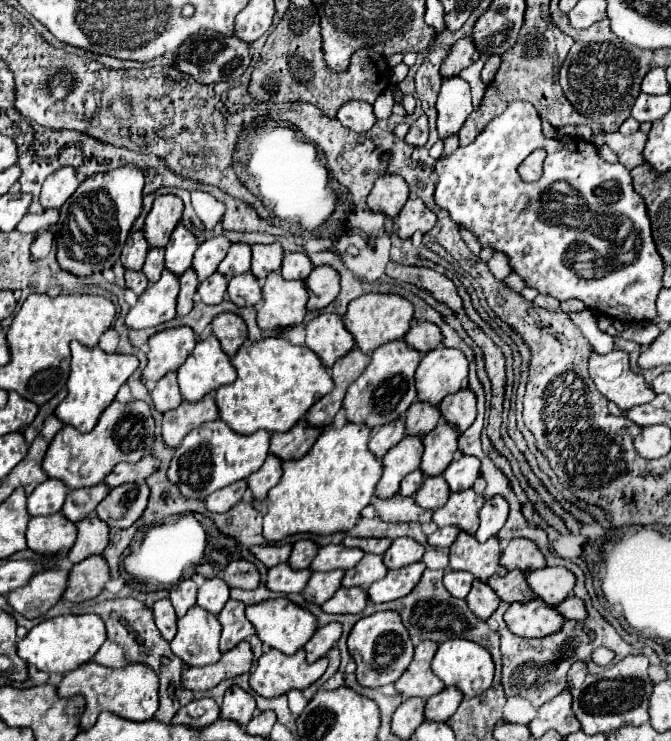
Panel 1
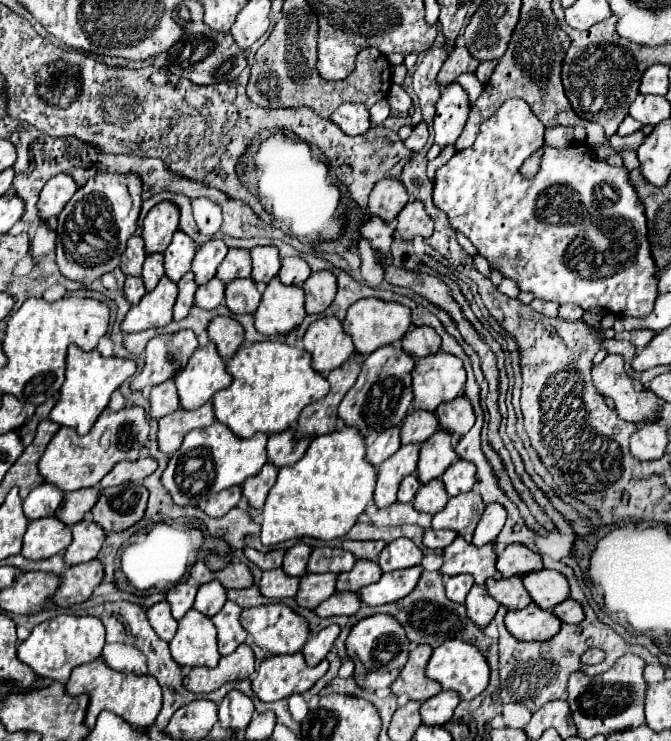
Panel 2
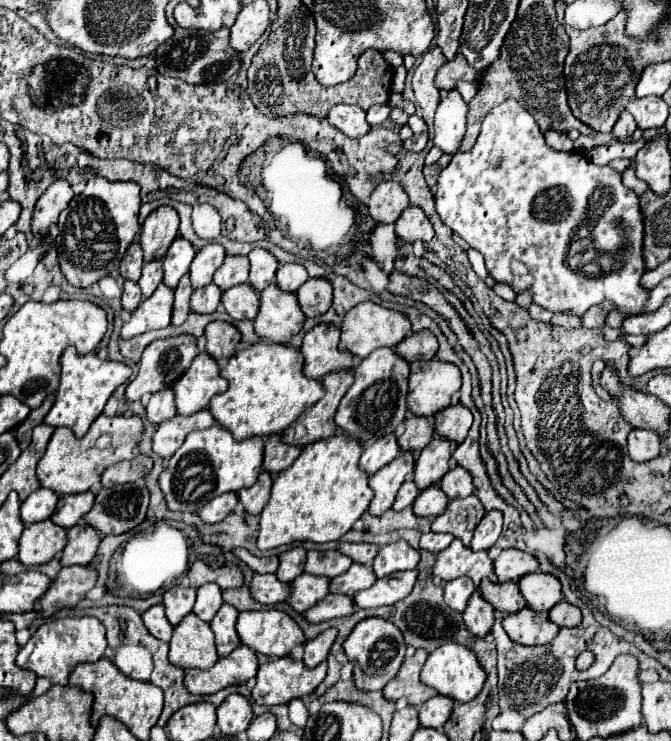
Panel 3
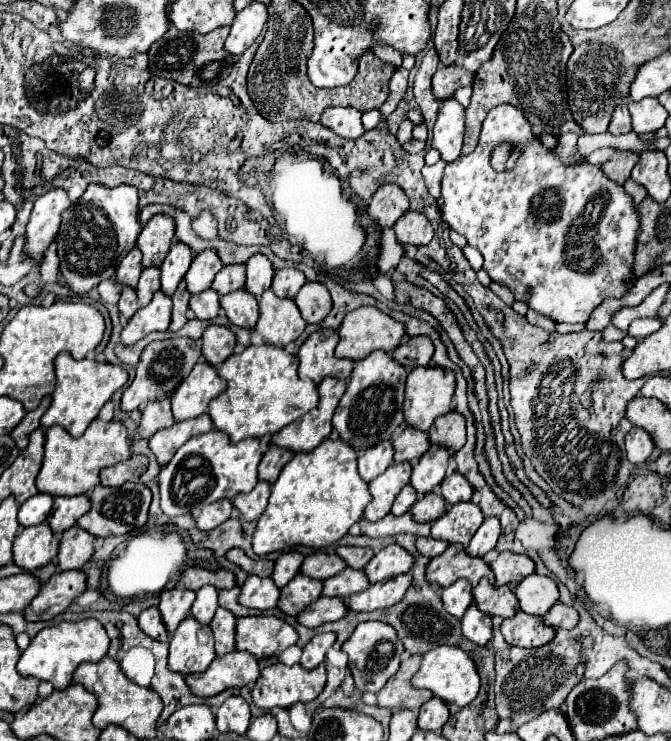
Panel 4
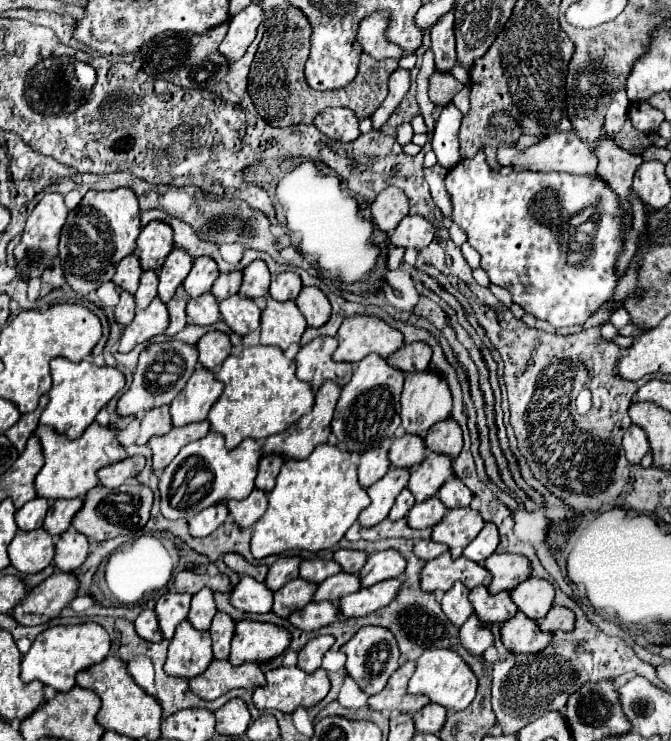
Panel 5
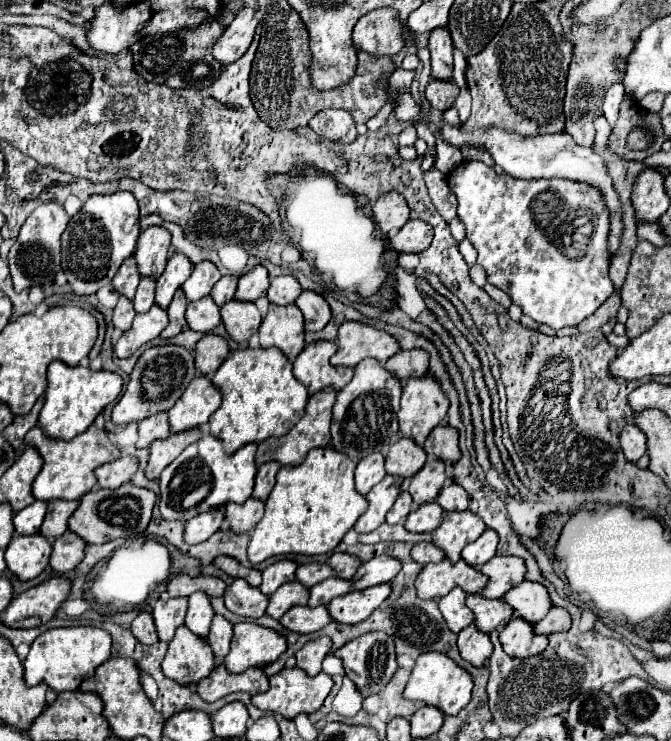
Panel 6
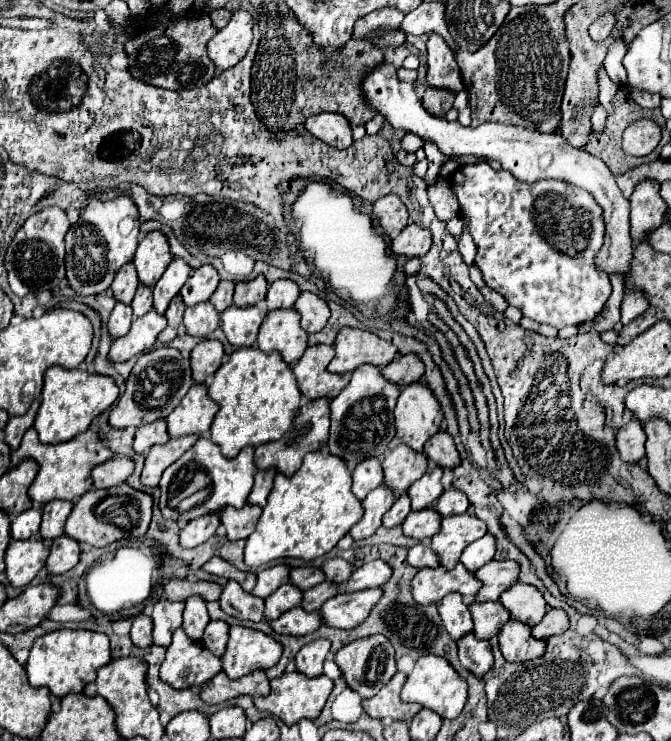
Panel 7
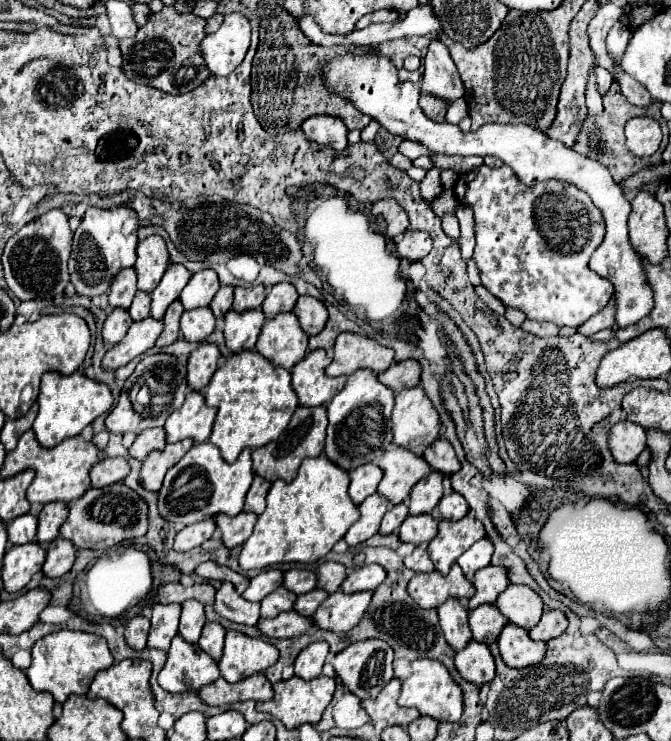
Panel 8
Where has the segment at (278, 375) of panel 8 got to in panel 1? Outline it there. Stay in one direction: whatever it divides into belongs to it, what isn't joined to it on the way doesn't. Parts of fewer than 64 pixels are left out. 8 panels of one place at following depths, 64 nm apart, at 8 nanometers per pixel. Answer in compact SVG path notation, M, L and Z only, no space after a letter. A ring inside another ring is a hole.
M264 338L242 346L232 356L232 366L238 370L236 382L216 390L216 404L220 418L238 434L252 434L256 430L288 432L308 414L308 408L334 388L330 370L318 356L288 342L286 338Z

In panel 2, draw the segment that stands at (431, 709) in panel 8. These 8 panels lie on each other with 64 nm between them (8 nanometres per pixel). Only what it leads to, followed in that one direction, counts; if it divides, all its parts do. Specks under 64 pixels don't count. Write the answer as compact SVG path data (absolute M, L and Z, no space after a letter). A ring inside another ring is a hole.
M446 640L444 644L440 644L434 650L434 654L428 662L426 674L430 678L438 680L444 690L456 690L462 700L472 700L488 686L490 666L488 666L488 660L484 658L484 654L476 646L462 642L462 640Z

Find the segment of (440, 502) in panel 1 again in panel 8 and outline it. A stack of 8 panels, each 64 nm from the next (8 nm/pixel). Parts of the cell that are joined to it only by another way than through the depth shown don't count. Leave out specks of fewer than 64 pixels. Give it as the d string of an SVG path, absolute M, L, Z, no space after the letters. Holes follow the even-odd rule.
M418 514L418 516L408 516L402 526L398 528L398 536L402 542L412 542L412 544L424 544L430 542L438 532L438 520L434 520L430 514Z

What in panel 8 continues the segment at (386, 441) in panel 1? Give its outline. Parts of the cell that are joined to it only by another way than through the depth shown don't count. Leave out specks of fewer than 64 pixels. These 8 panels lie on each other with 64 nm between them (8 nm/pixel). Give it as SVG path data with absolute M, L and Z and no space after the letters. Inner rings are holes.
M364 464L350 472L352 482L350 482L348 494L354 500L354 504L360 504L366 496L376 492L376 488L380 484L380 476L382 476L382 472L376 464Z

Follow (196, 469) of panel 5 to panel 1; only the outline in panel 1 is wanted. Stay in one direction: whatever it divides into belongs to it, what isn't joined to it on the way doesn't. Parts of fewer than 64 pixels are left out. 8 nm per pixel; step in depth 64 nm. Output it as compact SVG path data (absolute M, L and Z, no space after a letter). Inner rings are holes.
M220 418L204 422L202 426L194 428L178 446L168 470L168 478L180 486L180 492L186 498L206 498L214 490L248 478L252 472L256 472L264 464L264 458L268 454L268 440L270 434L266 430L258 430L246 436L234 432Z

